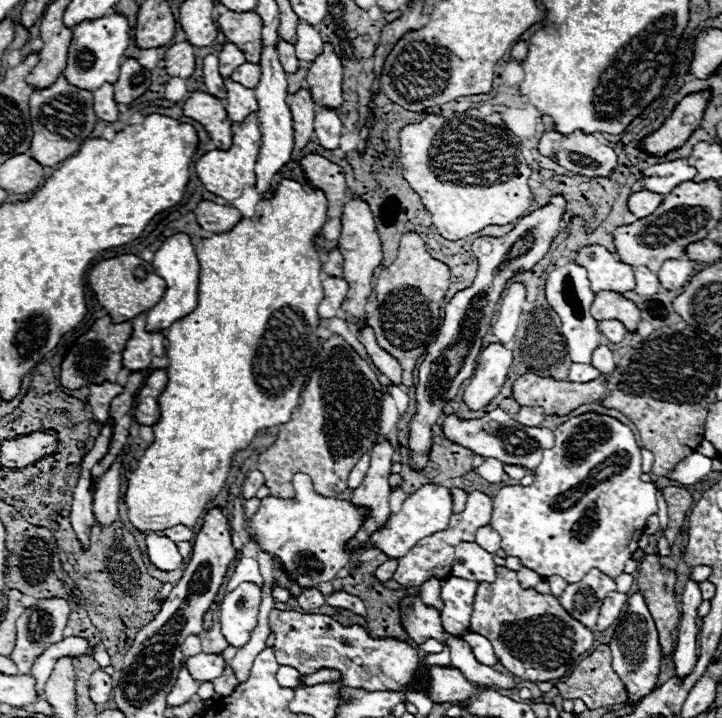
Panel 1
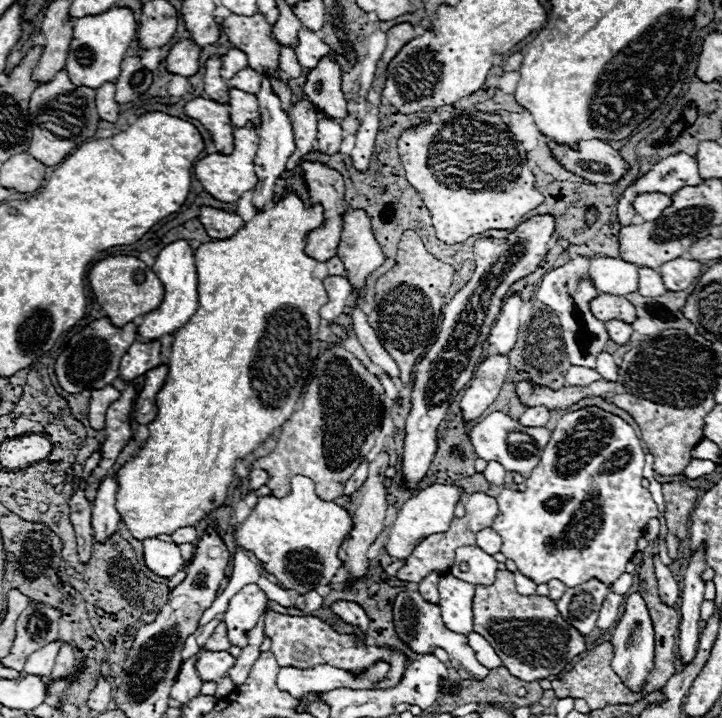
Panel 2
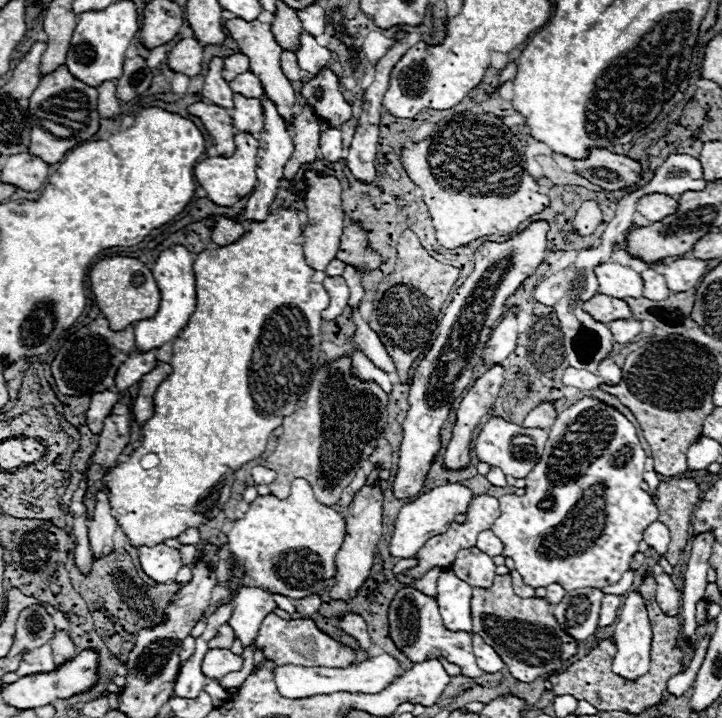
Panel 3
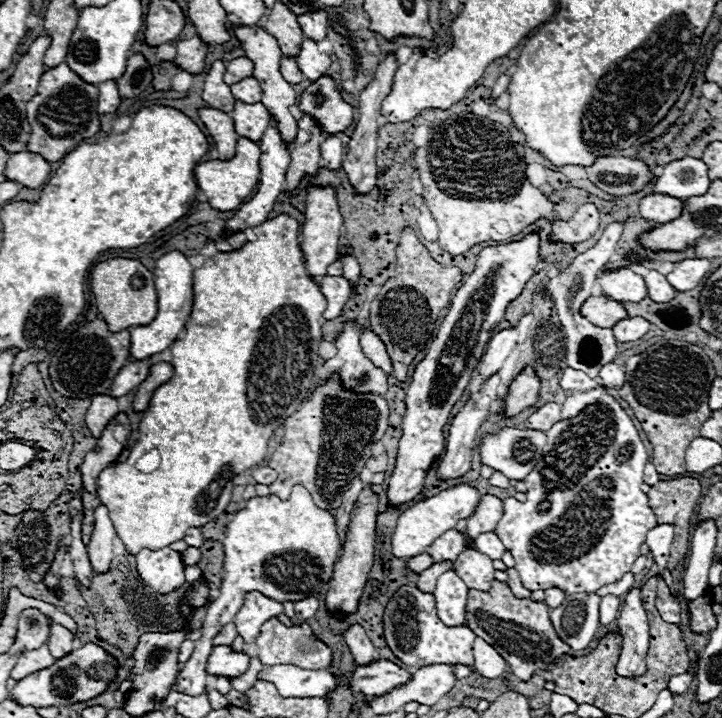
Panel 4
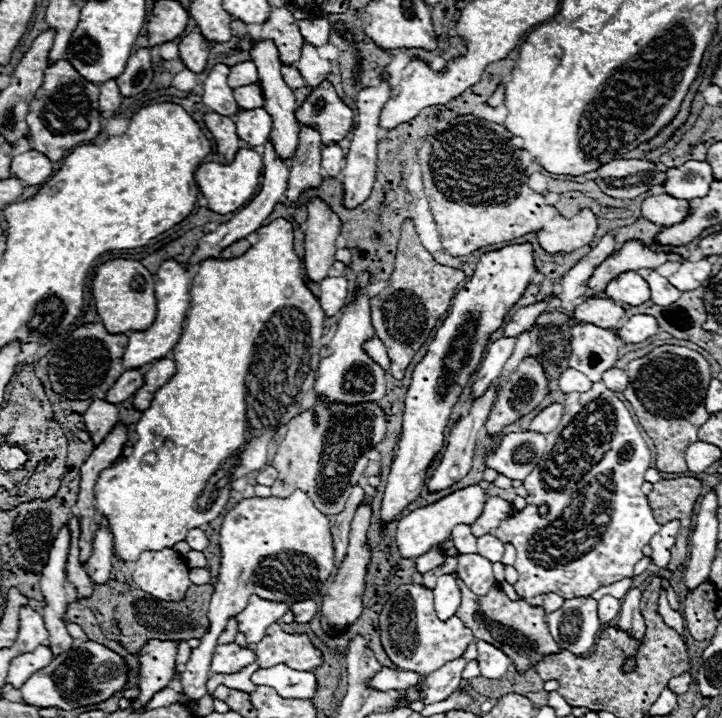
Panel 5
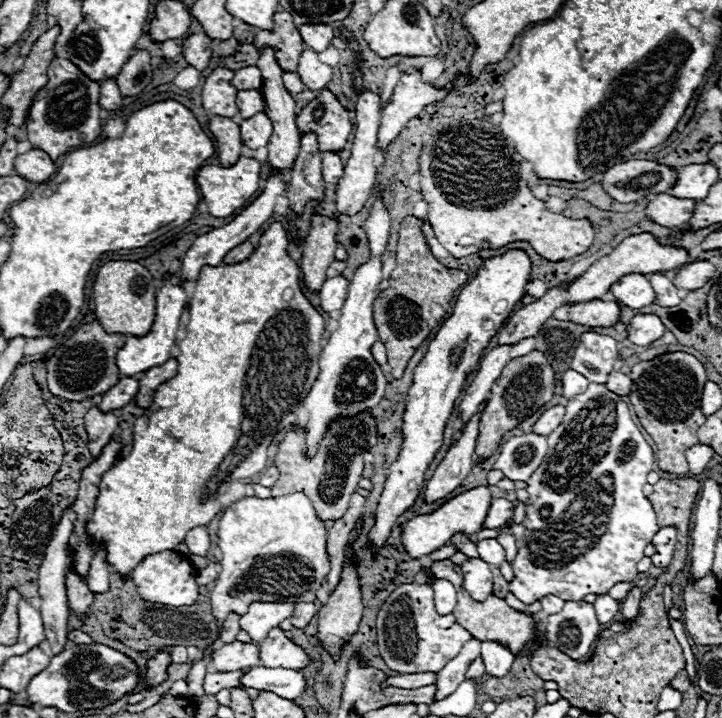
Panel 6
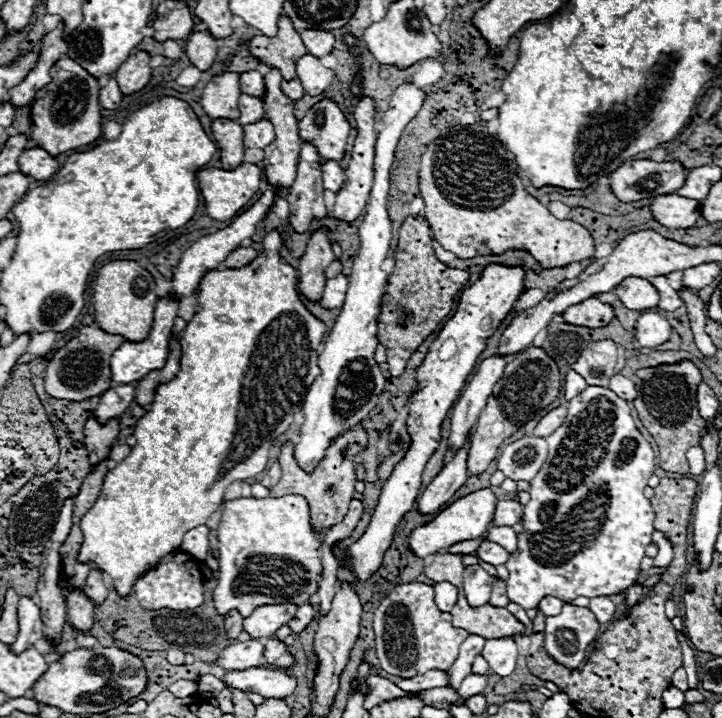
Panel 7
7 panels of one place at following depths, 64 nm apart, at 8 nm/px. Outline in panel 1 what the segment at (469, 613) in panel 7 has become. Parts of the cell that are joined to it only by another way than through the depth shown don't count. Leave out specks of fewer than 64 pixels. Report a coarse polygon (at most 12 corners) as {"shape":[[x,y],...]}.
{"shape":[[496,566],[470,632],[526,682],[560,680],[594,632]]}

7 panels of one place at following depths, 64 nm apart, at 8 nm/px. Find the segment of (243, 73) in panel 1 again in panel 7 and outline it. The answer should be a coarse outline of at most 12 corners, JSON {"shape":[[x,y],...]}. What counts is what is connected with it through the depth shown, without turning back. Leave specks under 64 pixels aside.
{"shape":[[242,94],[240,120],[242,126],[260,120],[264,102],[256,96]]}

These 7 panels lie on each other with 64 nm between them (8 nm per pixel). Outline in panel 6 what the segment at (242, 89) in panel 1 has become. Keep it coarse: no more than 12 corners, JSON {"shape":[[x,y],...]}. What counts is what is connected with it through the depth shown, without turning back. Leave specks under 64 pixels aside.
{"shape":[[258,112],[240,122],[248,148],[262,148],[272,136],[272,120]]}

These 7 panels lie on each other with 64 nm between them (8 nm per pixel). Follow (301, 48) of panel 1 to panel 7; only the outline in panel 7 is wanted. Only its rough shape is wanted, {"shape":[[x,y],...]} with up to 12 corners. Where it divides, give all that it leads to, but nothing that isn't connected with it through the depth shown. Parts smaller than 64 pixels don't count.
{"shape":[[312,54],[298,60],[298,80],[306,94],[318,96],[332,84],[334,72]]}

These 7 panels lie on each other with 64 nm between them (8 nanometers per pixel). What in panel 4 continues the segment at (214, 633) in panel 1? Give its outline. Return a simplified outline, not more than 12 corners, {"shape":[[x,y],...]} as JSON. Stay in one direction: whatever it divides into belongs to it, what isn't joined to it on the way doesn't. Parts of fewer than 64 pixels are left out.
{"shape":[[226,624],[214,638],[214,646],[230,646],[238,632]]}

